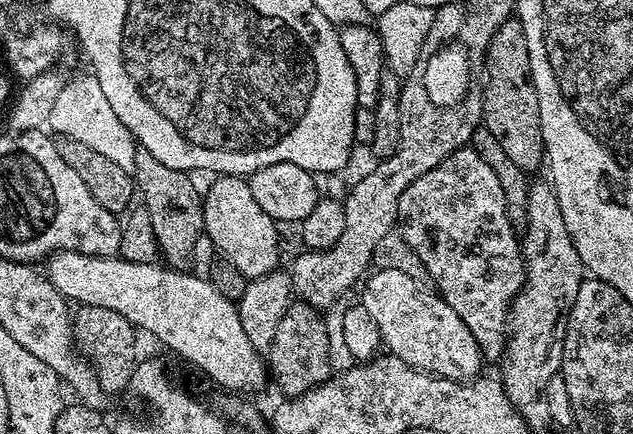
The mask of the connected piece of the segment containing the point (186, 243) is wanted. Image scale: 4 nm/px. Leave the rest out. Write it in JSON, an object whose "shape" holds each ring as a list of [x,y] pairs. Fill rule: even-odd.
{"shape":[[[136,146],[133,157],[133,178],[138,194],[143,195],[142,210],[149,213],[149,221],[153,221],[153,235],[157,237],[159,254],[162,262],[175,271],[187,271],[191,267],[191,258],[199,247],[199,238],[204,238],[203,230],[203,201],[201,191],[195,188],[195,183],[190,174],[177,169],[169,169],[169,165],[161,165],[153,153],[149,153],[144,147]]]}

